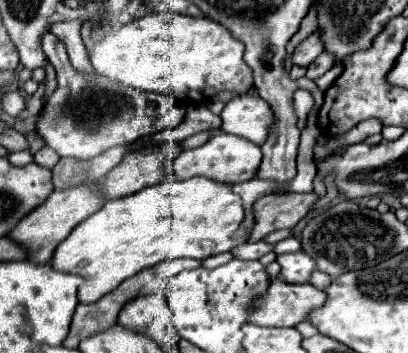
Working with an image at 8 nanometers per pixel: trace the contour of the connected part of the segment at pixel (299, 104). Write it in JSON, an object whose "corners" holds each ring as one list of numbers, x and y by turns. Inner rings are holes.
{"corners":[[296,90,292,104,294,104,294,112,296,112,296,116,298,116,298,128,302,128,302,126,306,124,308,112,310,112,312,106,314,106,314,100,312,100,310,92,306,92,306,90]]}

